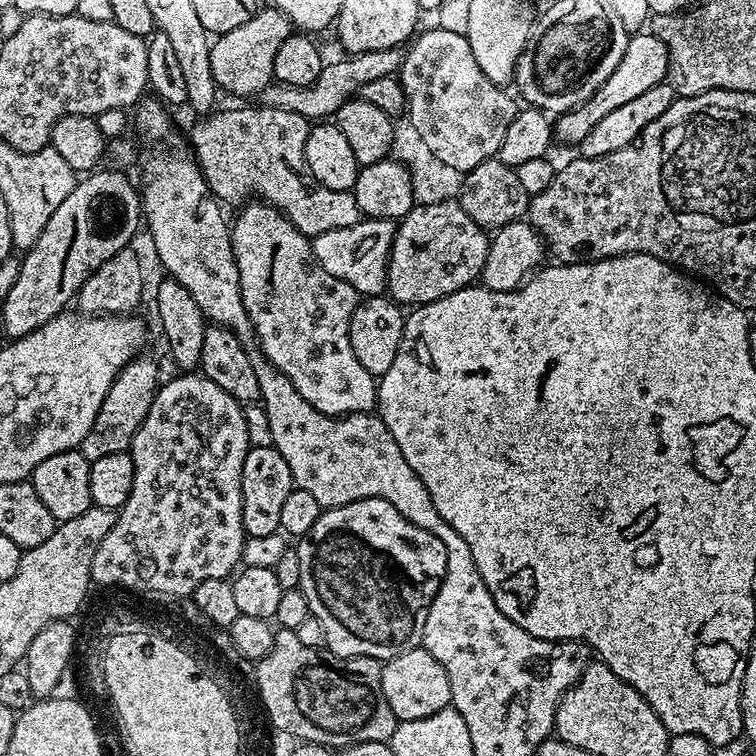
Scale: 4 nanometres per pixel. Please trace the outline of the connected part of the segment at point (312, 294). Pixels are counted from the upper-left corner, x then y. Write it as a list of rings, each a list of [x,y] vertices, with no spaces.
[[[248,202],[237,212],[240,213],[237,214],[236,220],[234,216],[230,224],[232,249],[234,250],[234,258],[238,266],[242,302],[246,306],[246,314],[252,323],[255,343],[258,345],[260,351],[264,353],[264,357],[267,358],[279,372],[286,374],[286,378],[294,384],[294,390],[298,390],[298,394],[302,394],[302,398],[306,398],[306,402],[310,402],[310,406],[314,406],[314,410],[318,410],[327,416],[349,416],[355,412],[372,412],[378,404],[377,377],[372,376],[366,370],[366,366],[362,366],[362,362],[358,362],[358,358],[354,358],[354,350],[350,350],[350,318],[354,314],[358,303],[358,293],[354,290],[354,286],[350,286],[342,278],[334,278],[334,274],[326,274],[326,270],[322,270],[318,258],[314,258],[314,254],[312,253],[311,239],[301,234],[300,231],[285,218],[284,213],[278,211],[274,205],[267,202]]]

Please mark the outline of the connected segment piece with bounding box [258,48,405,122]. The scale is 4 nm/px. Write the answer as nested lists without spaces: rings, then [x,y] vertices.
[[[391,48],[390,50],[378,50],[377,52],[363,52],[362,54],[358,54],[357,56],[352,56],[351,58],[344,58],[348,60],[336,60],[333,62],[325,63],[324,69],[322,70],[322,74],[318,74],[318,78],[314,78],[314,82],[310,82],[310,86],[286,86],[285,84],[271,83],[267,88],[264,89],[263,92],[259,93],[258,100],[263,107],[266,108],[277,108],[278,110],[290,110],[294,114],[302,114],[308,121],[310,122],[320,122],[325,118],[335,117],[336,111],[341,108],[342,105],[346,103],[347,100],[353,99],[359,93],[360,88],[362,86],[366,86],[366,82],[375,82],[378,78],[386,78],[387,76],[396,76],[400,70],[400,64],[404,61],[405,53],[401,51],[400,48]]]

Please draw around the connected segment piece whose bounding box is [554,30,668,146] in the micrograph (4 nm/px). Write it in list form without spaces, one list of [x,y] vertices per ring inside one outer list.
[[[641,30],[629,35],[626,54],[622,54],[622,62],[618,62],[618,67],[602,86],[586,102],[582,102],[577,108],[572,108],[569,112],[559,113],[554,120],[554,136],[557,141],[564,144],[578,146],[610,110],[618,110],[618,106],[631,102],[633,98],[638,98],[638,94],[650,90],[650,86],[658,86],[665,83],[668,75],[668,51],[662,41],[651,31]]]

